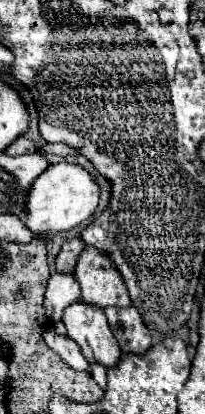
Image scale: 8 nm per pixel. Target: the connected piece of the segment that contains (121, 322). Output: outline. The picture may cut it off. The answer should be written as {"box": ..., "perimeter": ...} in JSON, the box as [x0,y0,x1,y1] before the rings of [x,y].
{"box":[106,306,150,354],"perimeter":[[[134,306],[122,310],[122,308],[106,308],[106,318],[110,324],[110,330],[114,338],[118,340],[124,354],[146,354],[150,348],[150,332],[144,326],[138,310]]]}

